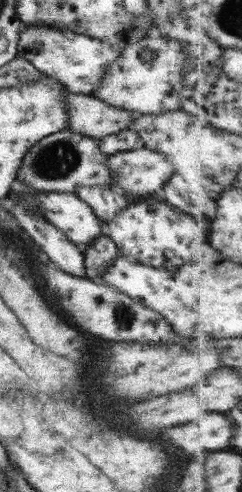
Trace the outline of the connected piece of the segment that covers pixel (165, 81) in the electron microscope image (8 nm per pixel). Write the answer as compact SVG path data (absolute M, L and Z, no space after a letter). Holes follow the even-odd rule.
M171 40L167 45L167 53L159 51L153 61L141 59L123 59L119 56L113 63L107 65L97 88L89 95L112 105L137 113L161 113L180 109L179 93L183 89L182 69L188 56L179 41ZM171 47L171 49L169 49Z

